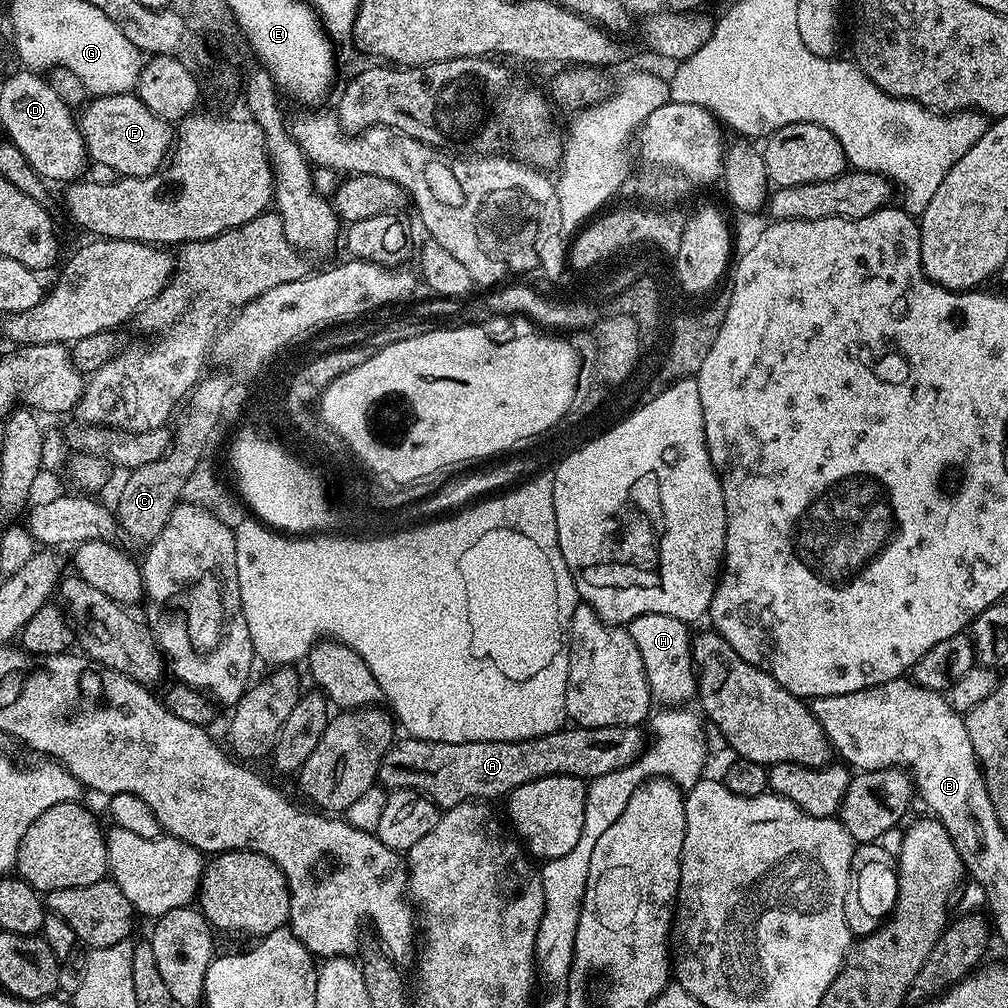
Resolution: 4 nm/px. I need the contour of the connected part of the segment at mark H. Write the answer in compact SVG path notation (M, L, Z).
M642 614L627 625L634 646L638 646L638 654L642 654L642 666L646 670L652 699L664 706L684 706L691 696L693 699L697 695L698 672L692 662L693 637L688 636L688 628L685 621L666 614Z

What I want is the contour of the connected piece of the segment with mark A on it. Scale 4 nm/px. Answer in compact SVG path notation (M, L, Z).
M565 726L559 732L538 736L535 740L514 742L430 742L415 738L400 738L393 743L382 758L378 780L385 789L405 788L435 802L437 808L447 810L469 802L488 802L491 796L507 797L515 788L543 776L577 776L591 782L599 776L629 768L640 759L646 747L645 729L631 728L582 728Z

